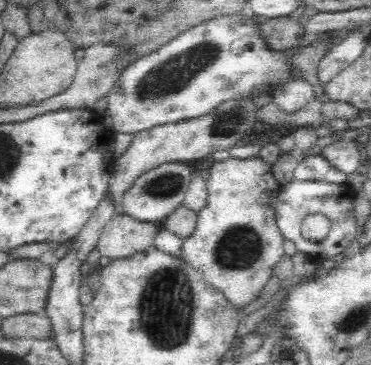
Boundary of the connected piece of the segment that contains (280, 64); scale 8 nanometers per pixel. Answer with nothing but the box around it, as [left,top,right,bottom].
[106,16,292,135]

